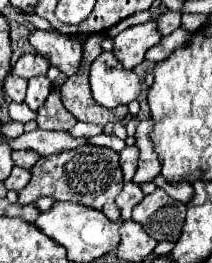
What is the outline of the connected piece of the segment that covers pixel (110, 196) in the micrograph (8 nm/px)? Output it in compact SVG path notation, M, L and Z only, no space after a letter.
M81 146L73 152L61 152L53 156L39 158L39 162L31 168L31 182L25 190L19 192L19 204L33 204L41 196L49 196L53 200L77 202L89 208L103 212L109 220L119 220L119 208L115 204L117 194L123 190L123 172L119 168L119 154L111 148L101 146Z

